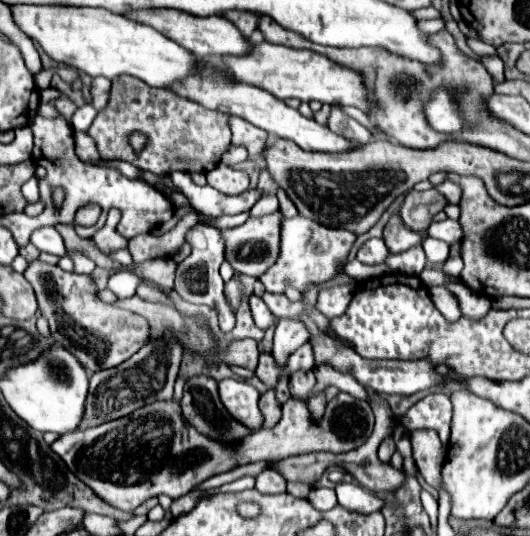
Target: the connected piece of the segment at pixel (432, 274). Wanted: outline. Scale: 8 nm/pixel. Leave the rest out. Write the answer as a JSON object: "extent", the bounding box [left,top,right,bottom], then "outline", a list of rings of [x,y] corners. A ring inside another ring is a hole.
{"extent":[420,268,450,288],"outline":[[[424,268],[424,270],[422,270],[422,274],[420,274],[420,280],[422,280],[428,288],[432,288],[432,286],[442,286],[442,284],[446,284],[450,278],[448,278],[442,270]]]}

